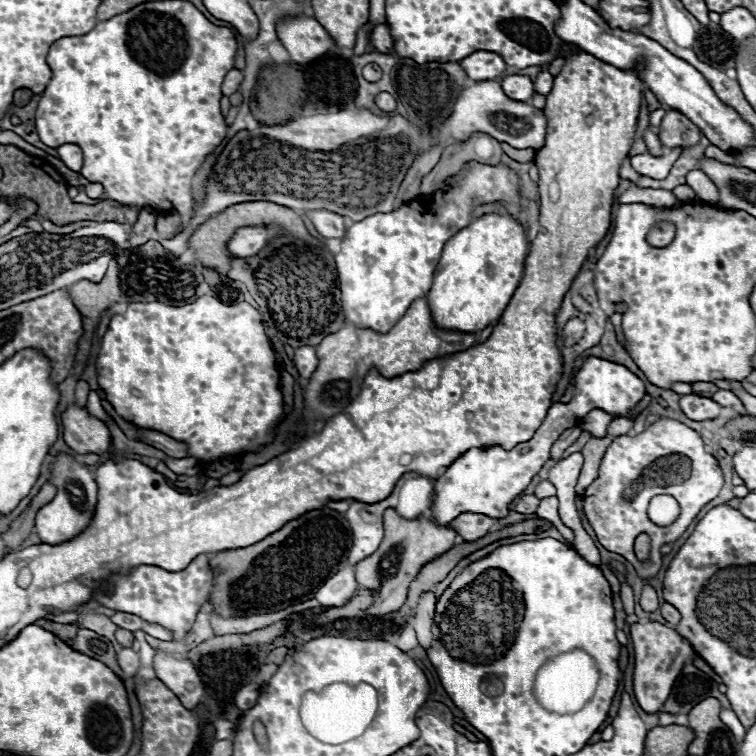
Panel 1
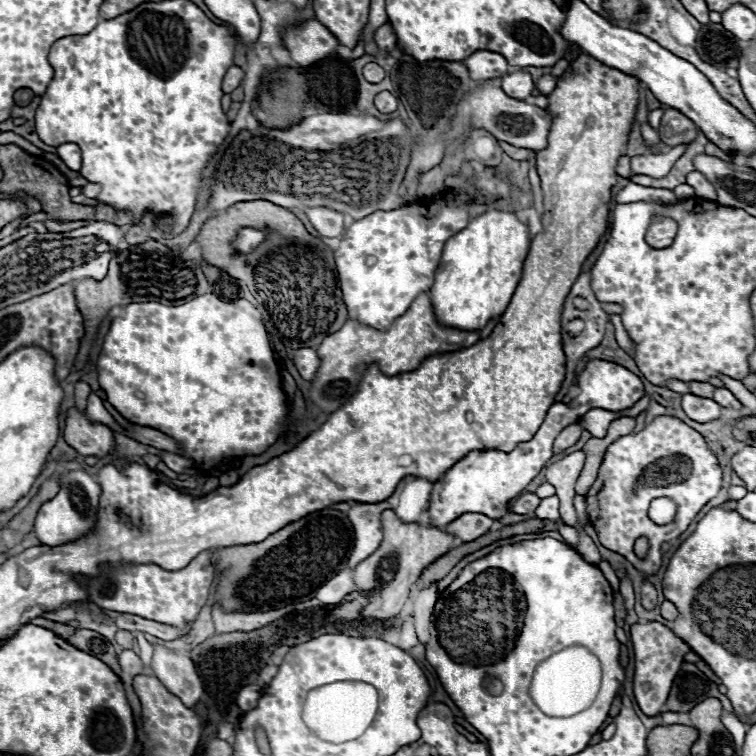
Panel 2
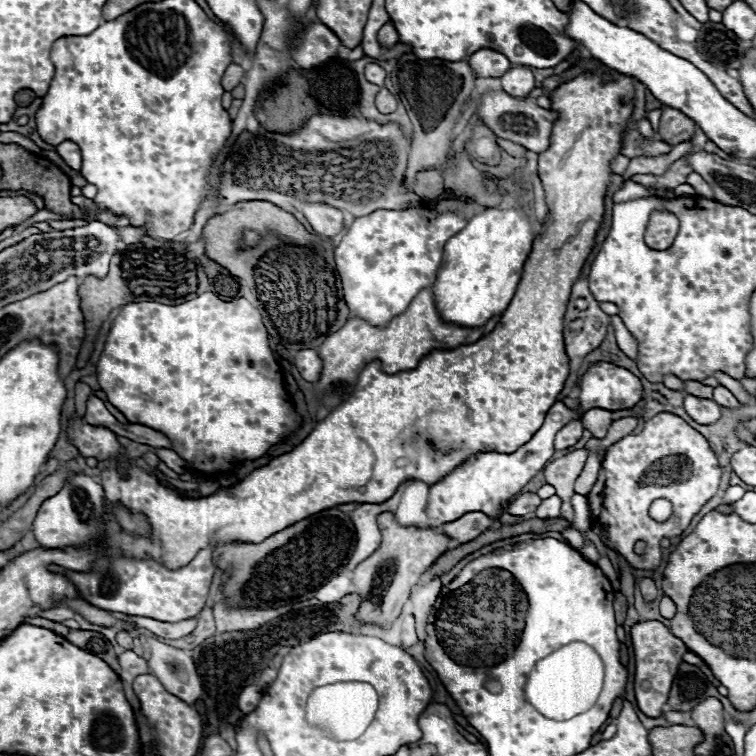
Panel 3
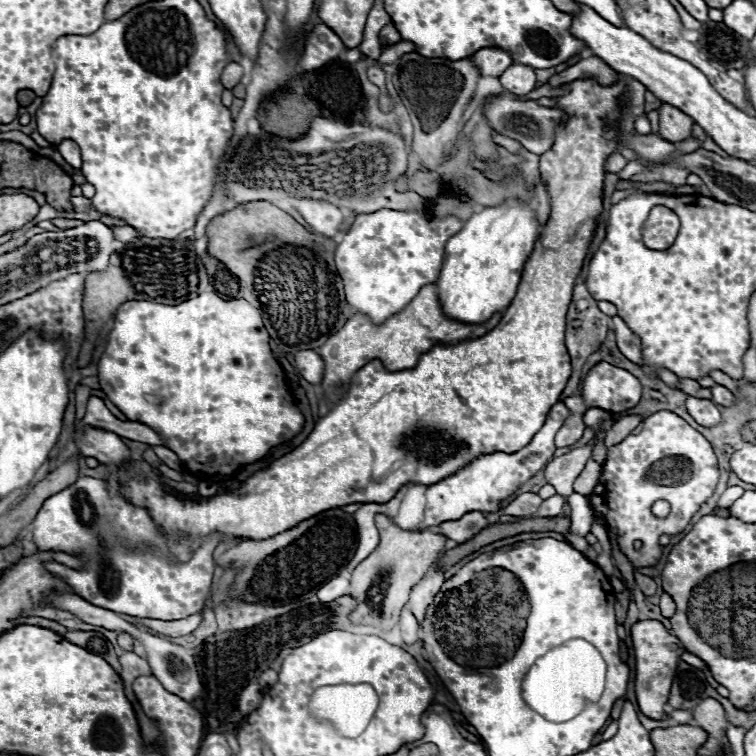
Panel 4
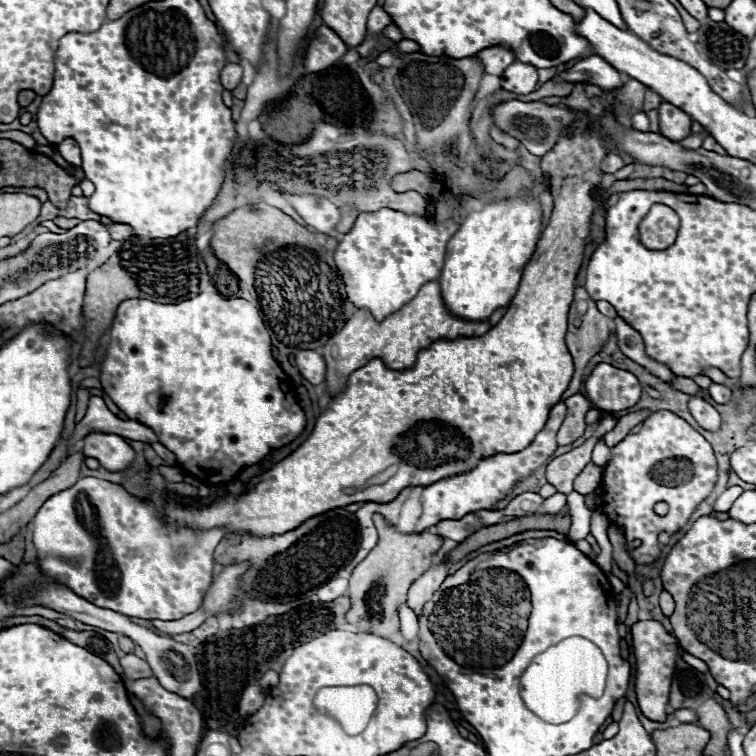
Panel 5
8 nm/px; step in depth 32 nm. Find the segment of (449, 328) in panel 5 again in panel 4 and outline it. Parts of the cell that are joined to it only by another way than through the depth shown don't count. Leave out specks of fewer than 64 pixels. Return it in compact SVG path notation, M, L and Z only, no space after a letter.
M428 284L424 286L418 296L396 316L388 318L384 324L372 324L366 316L354 314L340 332L332 334L324 346L320 346L320 356L324 360L324 376L320 382L322 396L326 402L332 406L338 400L342 400L348 392L348 386L354 378L354 374L366 366L370 360L380 358L384 368L388 372L398 372L398 370L410 370L418 364L418 358L428 352L432 346L438 344L458 344L464 340L476 340L486 334L484 324L462 324L456 320L448 320L442 314L442 308L438 304L436 296L436 286Z

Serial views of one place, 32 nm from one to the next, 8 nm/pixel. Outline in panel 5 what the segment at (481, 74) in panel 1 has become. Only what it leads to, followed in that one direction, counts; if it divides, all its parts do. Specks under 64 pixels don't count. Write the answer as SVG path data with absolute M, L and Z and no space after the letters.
M492 46L492 48L480 50L476 54L476 58L484 66L484 74L502 76L504 68L508 68L514 62L514 52L508 50L508 48L504 48L504 46Z

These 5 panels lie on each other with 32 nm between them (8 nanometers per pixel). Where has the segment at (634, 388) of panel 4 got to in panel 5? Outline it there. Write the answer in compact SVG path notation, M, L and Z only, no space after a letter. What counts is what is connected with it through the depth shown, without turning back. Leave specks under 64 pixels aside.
M606 362L598 364L584 382L586 400L606 412L618 412L640 400L640 384L634 374L614 368Z

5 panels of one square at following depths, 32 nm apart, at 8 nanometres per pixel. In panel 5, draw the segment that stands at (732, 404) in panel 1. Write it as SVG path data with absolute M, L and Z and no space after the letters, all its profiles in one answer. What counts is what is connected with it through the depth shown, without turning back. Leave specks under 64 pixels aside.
M712 384L708 390L710 390L710 396L714 398L714 402L718 402L718 404L728 404L732 400L732 390L726 388L724 384Z

